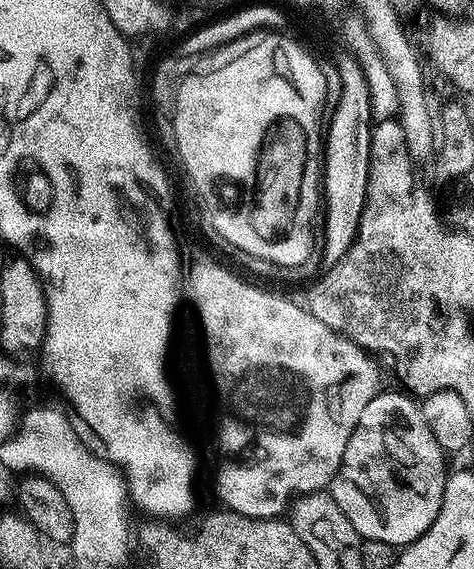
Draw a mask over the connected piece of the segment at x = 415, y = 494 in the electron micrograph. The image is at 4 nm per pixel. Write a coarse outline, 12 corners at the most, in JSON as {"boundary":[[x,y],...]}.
{"boundary":[[382,390],[331,494],[400,549],[439,517],[447,455],[420,406]]}

